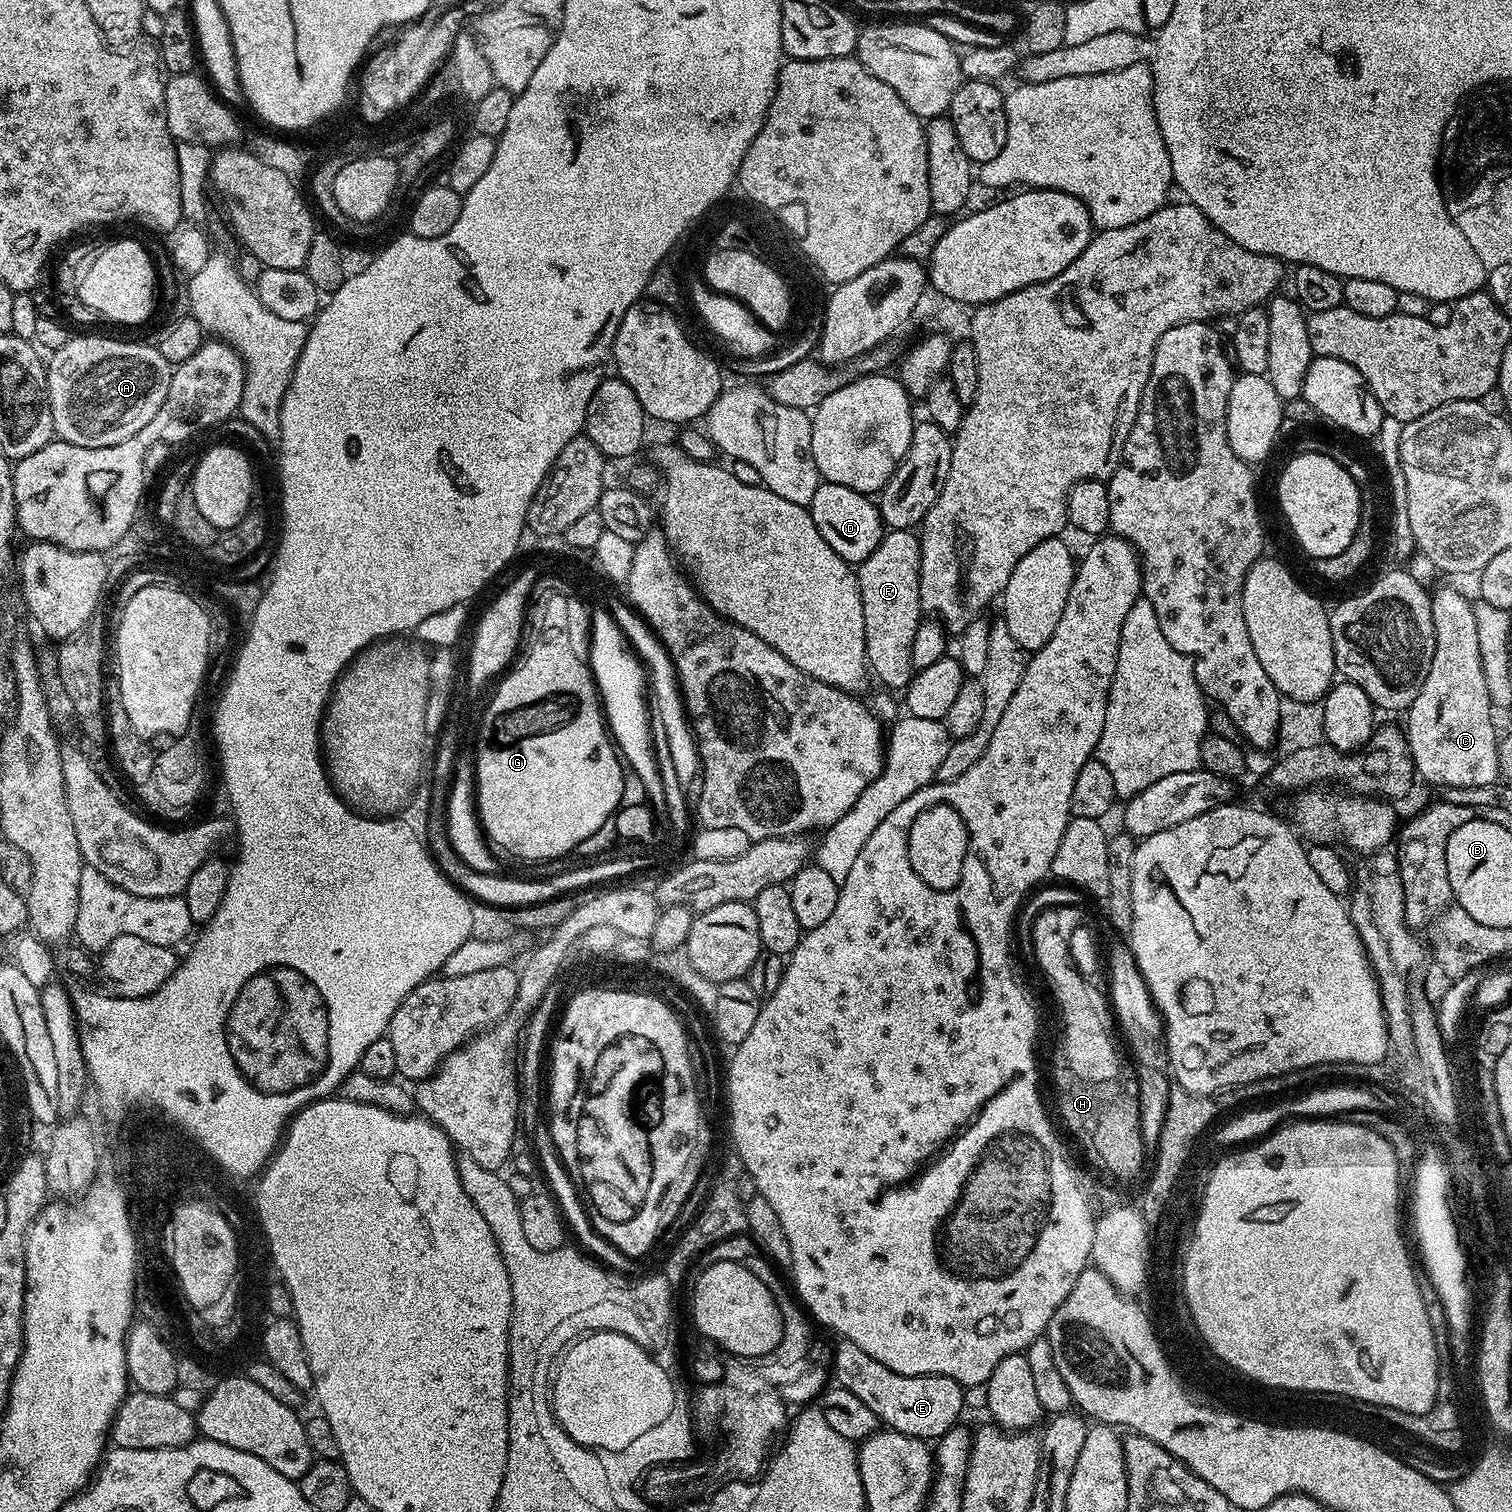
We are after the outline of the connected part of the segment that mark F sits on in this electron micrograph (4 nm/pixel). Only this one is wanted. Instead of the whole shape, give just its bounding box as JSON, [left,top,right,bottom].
[858,530,922,690]

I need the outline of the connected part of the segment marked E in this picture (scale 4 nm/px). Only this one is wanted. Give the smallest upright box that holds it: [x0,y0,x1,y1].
[835,1342,965,1442]

